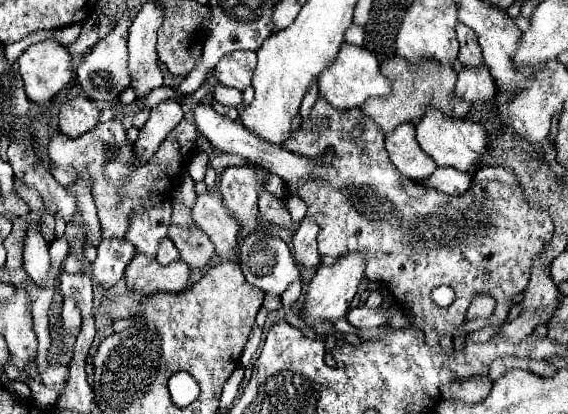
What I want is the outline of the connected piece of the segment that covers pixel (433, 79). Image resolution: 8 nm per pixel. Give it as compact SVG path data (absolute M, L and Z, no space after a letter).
M395 56L381 64L381 74L389 78L391 94L385 98L367 100L361 106L361 110L381 128L383 134L393 132L403 122L415 122L415 118L421 118L429 108L439 110L449 118L465 118L471 110L471 104L467 104L463 100L455 100L453 88L455 88L457 74L453 68L443 68L433 62L421 62L421 64L409 66L403 58Z

